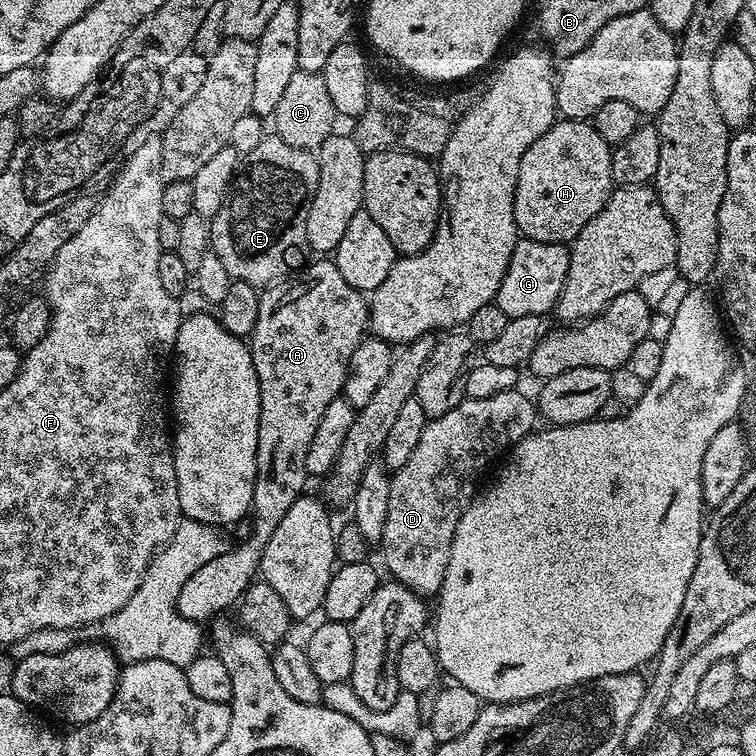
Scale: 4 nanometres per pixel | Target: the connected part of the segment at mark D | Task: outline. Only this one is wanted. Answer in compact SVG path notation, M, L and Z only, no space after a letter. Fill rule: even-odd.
M511 388L502 394L494 394L491 398L465 398L461 404L454 406L454 410L446 410L446 414L429 420L422 430L422 438L418 438L418 446L414 446L414 451L410 453L406 466L391 473L390 502L386 506L386 530L382 530L378 551L384 555L384 564L392 575L389 577L395 583L406 586L425 598L435 597L439 593L446 578L446 566L450 562L454 530L464 509L468 507L468 501L476 499L478 495L476 483L479 482L480 475L537 427L537 405L533 397L531 400L526 393L520 391Z

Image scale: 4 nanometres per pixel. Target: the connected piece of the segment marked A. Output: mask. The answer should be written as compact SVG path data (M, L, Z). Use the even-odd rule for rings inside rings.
M331 259L317 260L320 260L317 264L309 263L291 278L285 278L260 292L258 322L254 322L254 330L250 337L252 361L260 387L258 466L250 513L252 533L237 548L229 547L221 556L210 558L206 566L201 566L199 570L194 570L194 574L190 574L186 586L182 586L182 594L178 594L176 603L182 618L187 620L211 621L227 613L224 611L232 603L233 607L243 597L244 591L257 579L266 542L270 542L270 534L278 530L278 522L286 518L286 510L294 506L298 497L305 495L304 483L309 483L310 480L306 470L306 450L310 450L314 430L318 430L318 422L322 422L322 413L326 406L330 406L330 402L334 402L334 398L343 393L350 358L361 340L365 339L366 329L369 327L370 307L365 293L354 290L354 286L350 286L350 282L346 282L346 278L338 274L338 266Z

